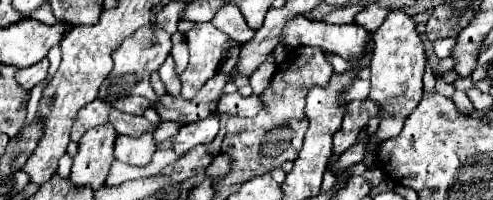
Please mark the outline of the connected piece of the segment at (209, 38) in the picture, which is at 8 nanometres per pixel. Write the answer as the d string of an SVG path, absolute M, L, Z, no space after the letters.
M201 22L197 28L187 32L189 44L189 64L181 72L181 96L193 100L203 84L217 74L223 60L223 46L231 38L217 30L211 22Z

